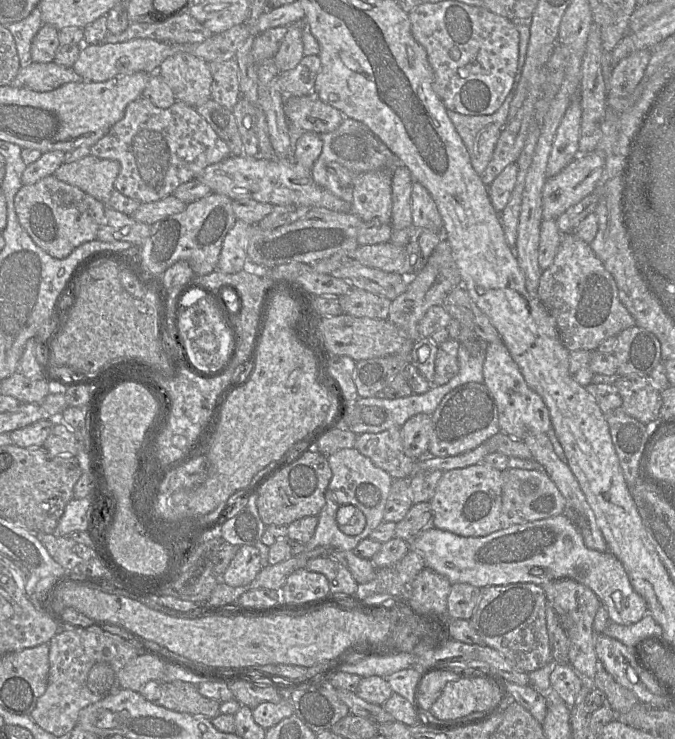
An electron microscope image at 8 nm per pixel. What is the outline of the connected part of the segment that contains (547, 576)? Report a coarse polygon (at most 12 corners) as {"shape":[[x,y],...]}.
{"shape":[[564,514],[410,541],[451,584],[593,590],[612,621],[649,613],[621,561]]}

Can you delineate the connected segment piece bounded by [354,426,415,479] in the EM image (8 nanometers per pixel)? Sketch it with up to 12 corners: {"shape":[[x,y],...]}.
{"shape":[[400,426],[357,435],[354,448],[393,479],[409,479]]}

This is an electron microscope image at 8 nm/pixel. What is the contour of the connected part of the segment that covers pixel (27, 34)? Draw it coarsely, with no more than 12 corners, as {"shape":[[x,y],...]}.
{"shape":[[37,6],[6,26],[21,67],[32,62],[31,43],[42,24]]}

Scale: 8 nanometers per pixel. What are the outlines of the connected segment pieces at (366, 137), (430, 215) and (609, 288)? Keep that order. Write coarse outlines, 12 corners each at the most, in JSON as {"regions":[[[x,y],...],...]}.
{"regions":[[[344,117],[319,135],[311,169],[317,185],[349,203],[352,186],[327,171],[337,162],[353,175],[402,164],[366,125]],[[412,183],[413,227],[442,231],[443,221],[428,190]],[[561,235],[537,295],[569,351],[636,325],[590,245]]]}

